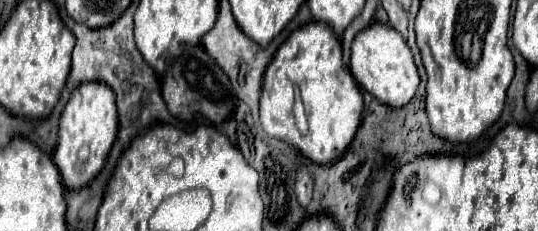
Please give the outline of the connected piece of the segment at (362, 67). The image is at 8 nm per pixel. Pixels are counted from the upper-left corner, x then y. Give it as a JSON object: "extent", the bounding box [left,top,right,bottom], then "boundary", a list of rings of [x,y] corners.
{"extent":[349,22,419,108],"boundary":[[[373,22],[371,26],[367,26],[365,30],[361,30],[357,34],[357,38],[353,40],[349,66],[351,66],[351,74],[355,76],[355,80],[367,92],[371,92],[379,102],[383,102],[391,108],[403,108],[405,104],[411,102],[411,98],[417,92],[419,74],[417,74],[417,66],[413,62],[413,54],[407,46],[407,42],[403,40],[403,36],[389,24]]]}

